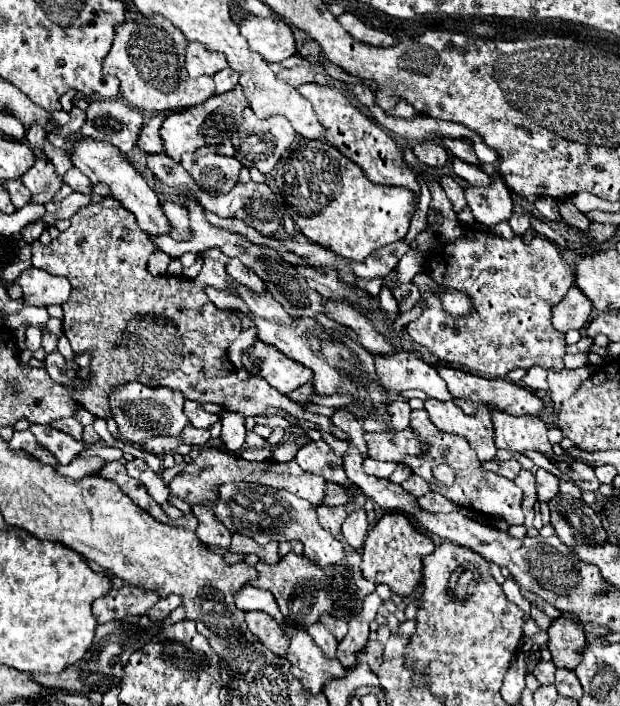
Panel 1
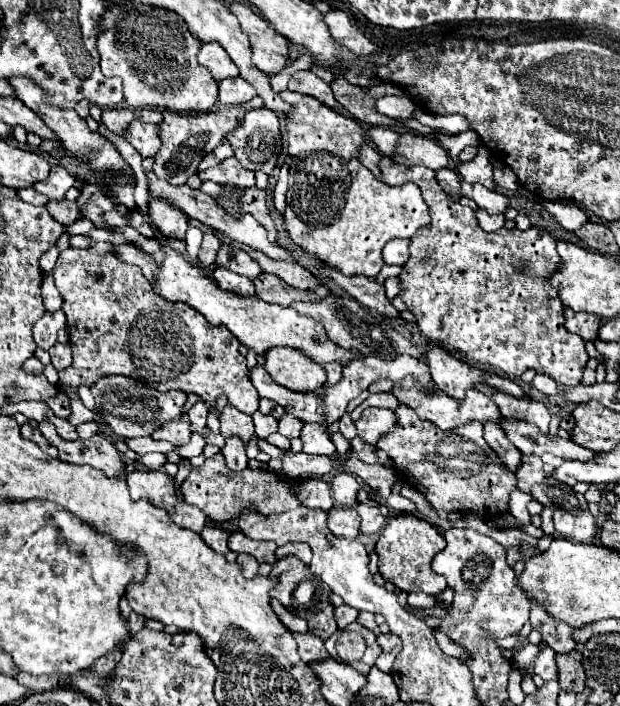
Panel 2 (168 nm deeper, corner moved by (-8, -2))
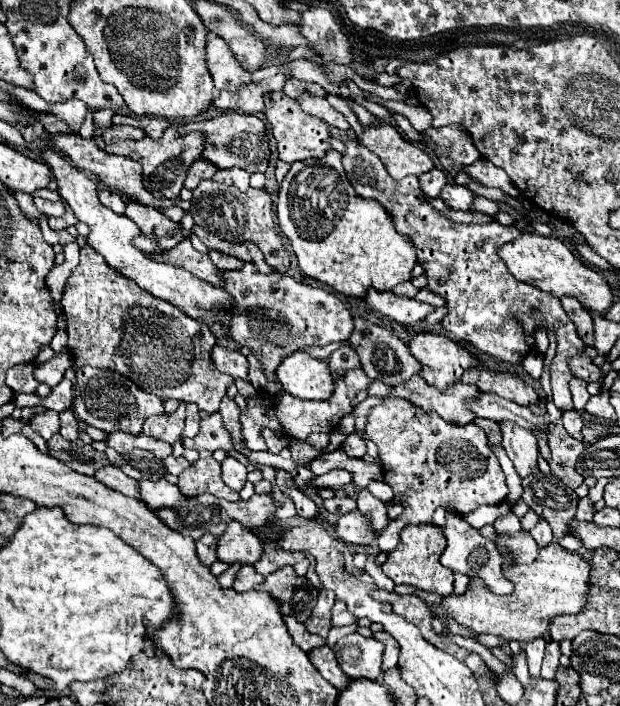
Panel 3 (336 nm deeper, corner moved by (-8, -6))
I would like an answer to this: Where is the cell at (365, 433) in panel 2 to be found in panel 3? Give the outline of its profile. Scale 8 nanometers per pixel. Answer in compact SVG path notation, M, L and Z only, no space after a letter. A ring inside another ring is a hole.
M353 432L353 434L349 434L347 436L347 440L343 442L343 446L341 446L349 456L353 456L353 458L361 458L361 456L365 456L365 452L367 452L367 446L365 446L365 440L357 434L357 432Z

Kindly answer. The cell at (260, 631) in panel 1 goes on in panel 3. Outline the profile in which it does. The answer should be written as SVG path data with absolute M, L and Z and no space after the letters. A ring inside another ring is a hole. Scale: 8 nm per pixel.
M327 644L321 646L321 648L313 648L313 650L309 652L309 660L311 660L313 666L323 674L323 678L329 680L337 690L341 690L341 688L347 686L349 678L347 678L347 674L339 668L339 662L337 662L337 658L335 658L335 652L333 652Z

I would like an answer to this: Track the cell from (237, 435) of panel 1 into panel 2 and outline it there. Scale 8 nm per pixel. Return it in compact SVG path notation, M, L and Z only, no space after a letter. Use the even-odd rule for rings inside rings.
M231 436L227 440L227 444L223 446L223 456L225 456L225 464L231 472L243 472L247 468L247 454L245 454L245 446L237 436Z

